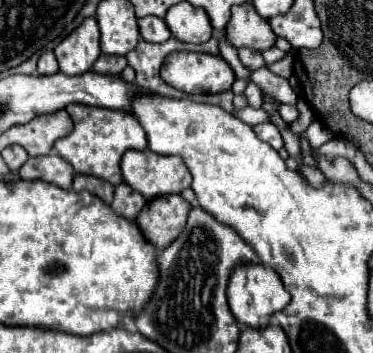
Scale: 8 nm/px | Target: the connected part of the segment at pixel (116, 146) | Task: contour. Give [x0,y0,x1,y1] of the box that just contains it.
[55,104,147,186]

